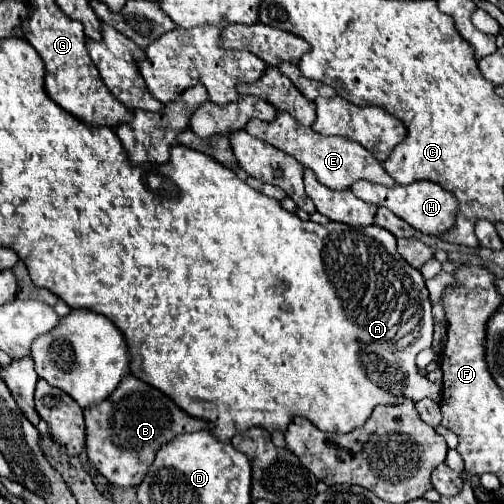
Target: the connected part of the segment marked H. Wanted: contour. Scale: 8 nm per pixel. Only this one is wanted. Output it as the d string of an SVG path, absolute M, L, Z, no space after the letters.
M355 181L351 187L355 197L387 207L395 215L399 215L403 221L407 221L411 227L427 233L427 235L439 235L441 231L447 231L455 223L455 213L457 213L457 203L451 193L447 193L443 187L431 181L415 181L409 185L395 185L395 187L383 187L371 181Z

